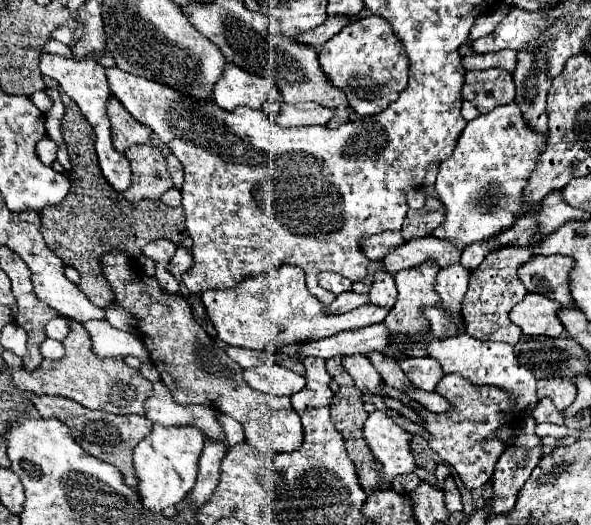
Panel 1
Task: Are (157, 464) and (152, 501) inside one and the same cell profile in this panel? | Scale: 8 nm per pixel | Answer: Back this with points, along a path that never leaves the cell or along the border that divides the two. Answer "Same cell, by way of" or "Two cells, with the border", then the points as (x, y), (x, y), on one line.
Same cell, by way of (160, 483)

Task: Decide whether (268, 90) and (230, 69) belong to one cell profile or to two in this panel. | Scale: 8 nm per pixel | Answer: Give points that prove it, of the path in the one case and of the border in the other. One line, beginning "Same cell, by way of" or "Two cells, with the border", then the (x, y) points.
Same cell, by way of (249, 79)

